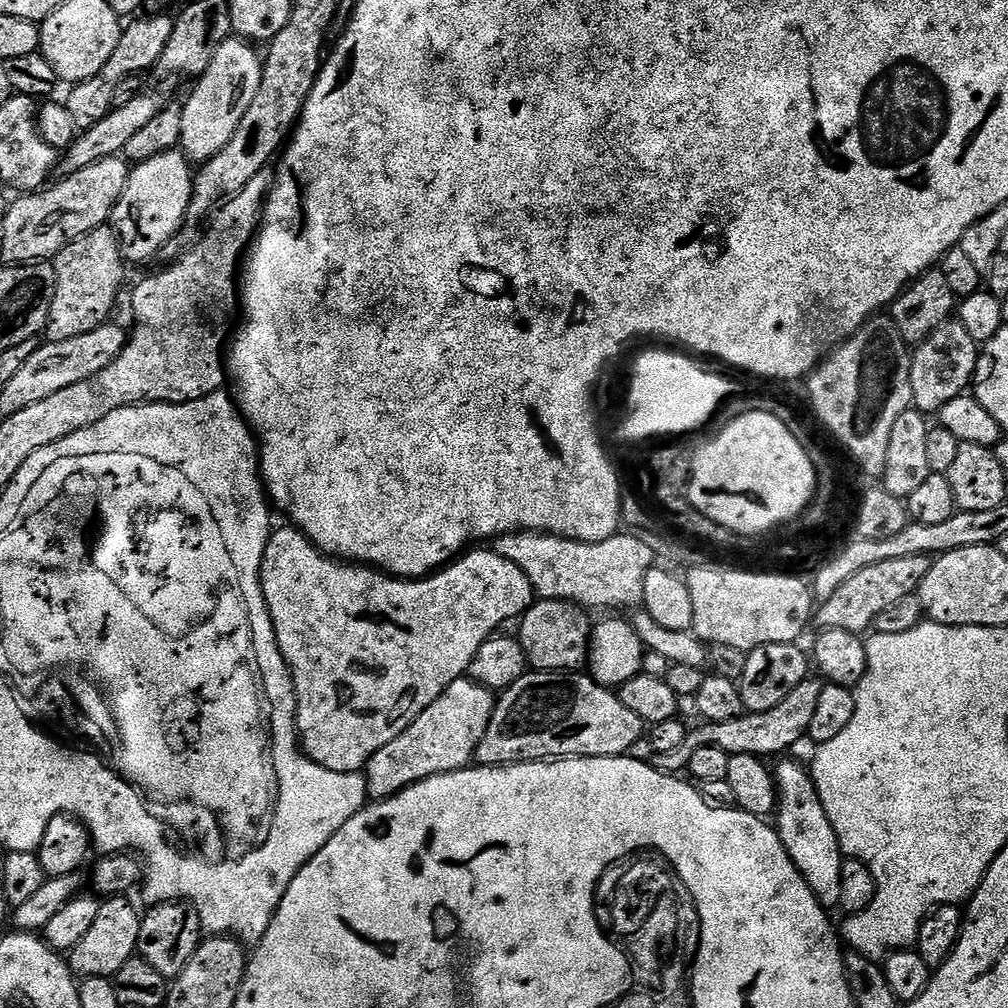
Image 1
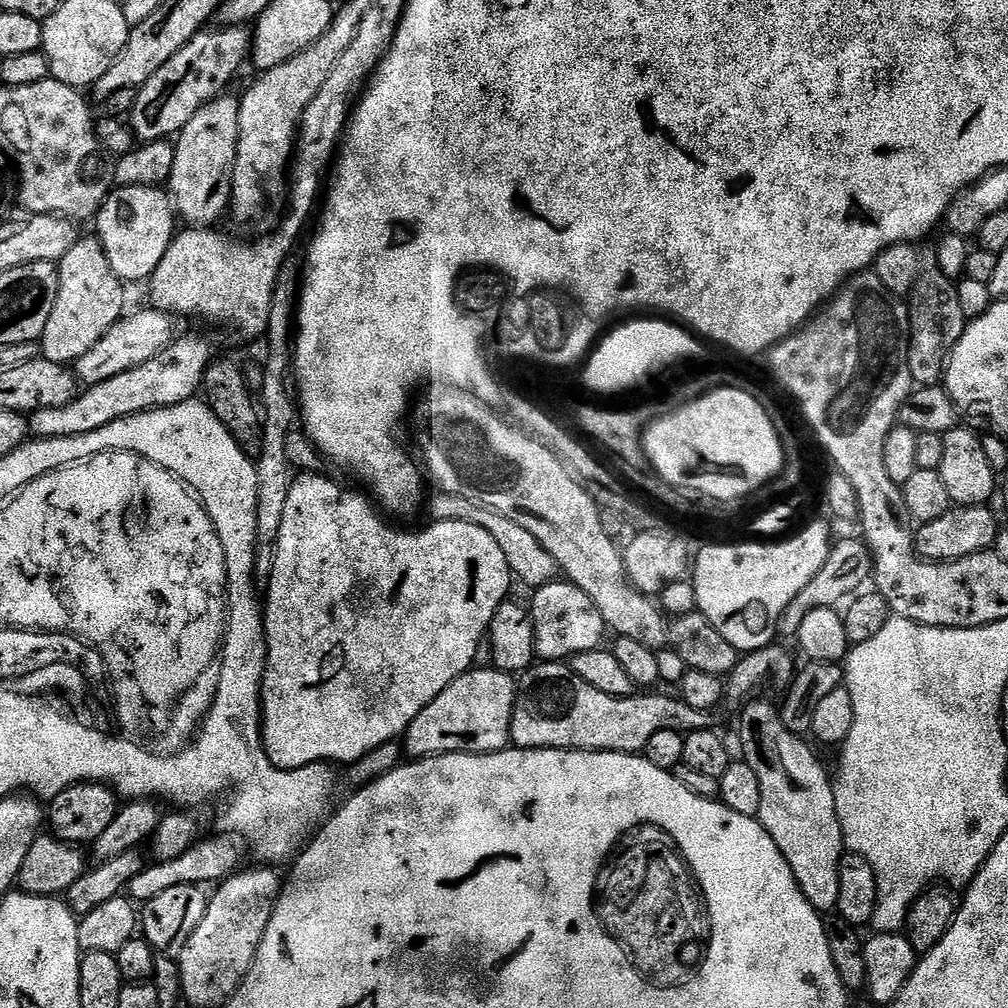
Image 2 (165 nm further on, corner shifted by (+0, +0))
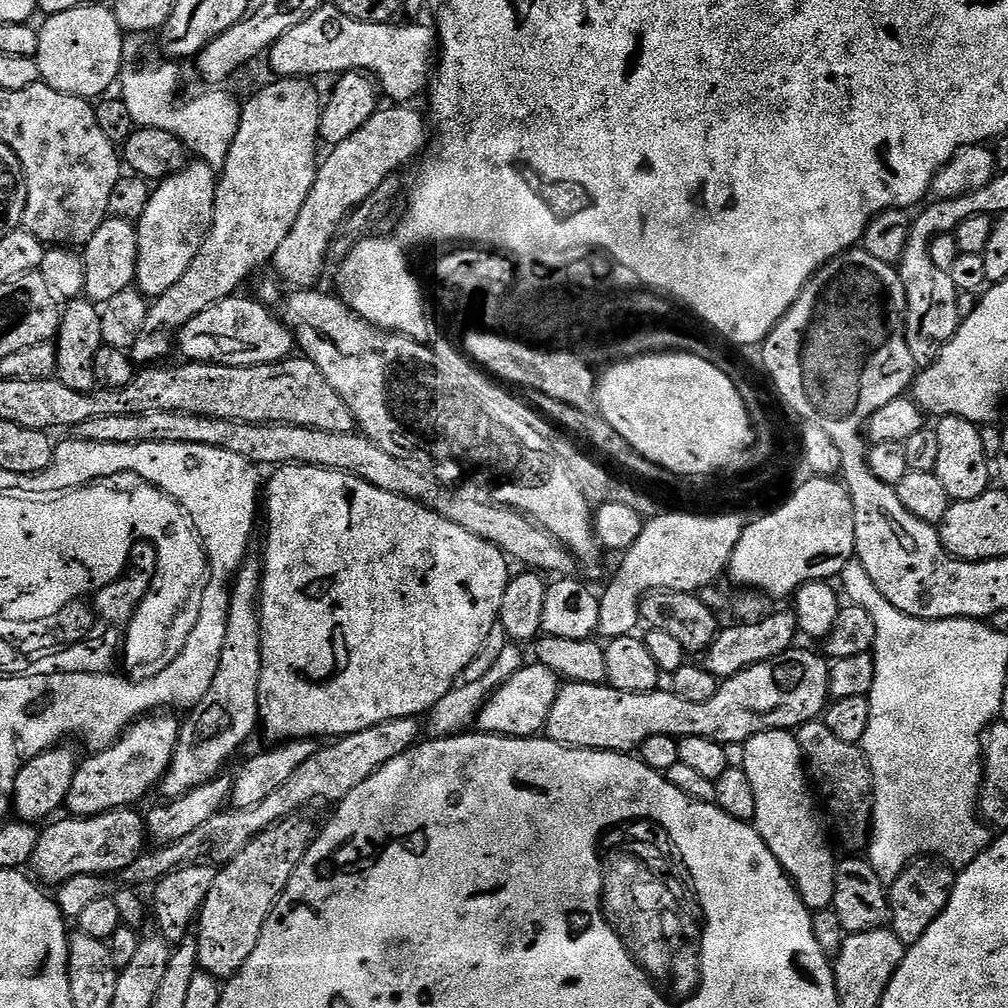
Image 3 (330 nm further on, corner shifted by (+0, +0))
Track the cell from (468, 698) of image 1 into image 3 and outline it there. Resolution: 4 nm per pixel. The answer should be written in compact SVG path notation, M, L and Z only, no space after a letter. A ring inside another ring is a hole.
M535 662L525 663L523 668L518 670L518 674L514 674L514 678L510 678L484 705L484 711L476 717L475 727L481 733L491 734L493 736L530 736L539 737L541 733L548 727L548 719L550 718L550 710L554 708L554 698L558 698L562 687L561 677L554 674L554 670L546 670L546 666Z

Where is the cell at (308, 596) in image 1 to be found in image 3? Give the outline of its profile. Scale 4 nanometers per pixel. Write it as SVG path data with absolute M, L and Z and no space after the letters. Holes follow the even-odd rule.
M286 464L275 469L276 472L268 480L268 545L262 551L262 563L264 566L264 582L260 586L260 637L262 638L262 674L260 675L260 724L270 735L273 741L287 742L290 740L311 740L328 736L326 738L339 738L358 734L358 730L366 730L370 726L378 726L378 722L390 722L394 718L423 717L435 704L452 688L457 687L460 675L476 660L476 655L484 648L484 643L492 636L492 631L497 631L502 606L502 594L506 594L506 586L510 579L508 572L509 557L505 556L499 548L490 542L470 534L470 530L462 530L454 522L442 518L431 508L425 508L423 504L415 500L407 500L404 496L390 494L362 478L352 476L349 472L335 472L329 468L319 468L309 464Z

